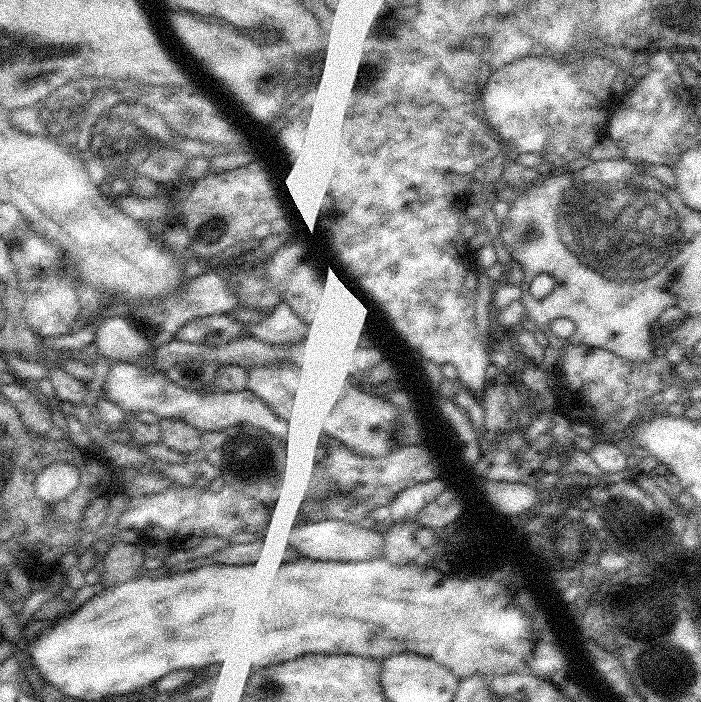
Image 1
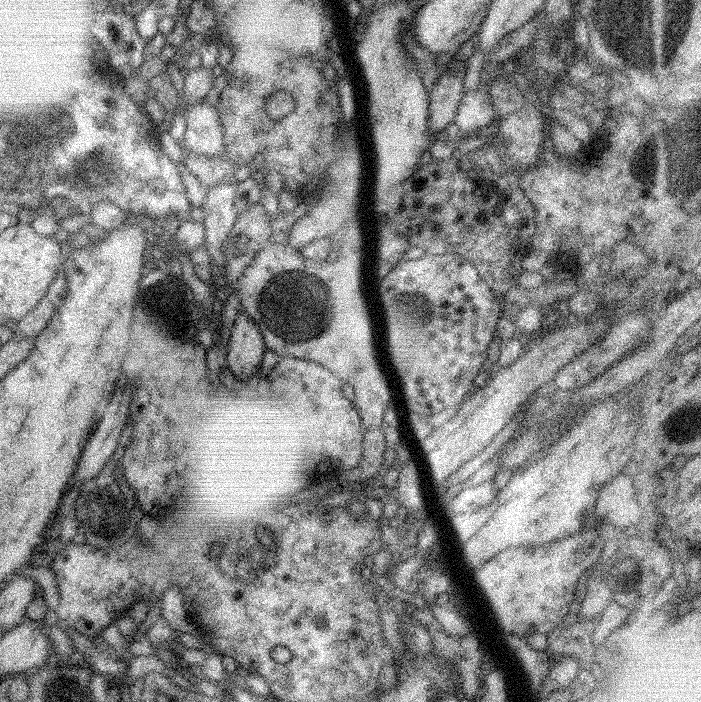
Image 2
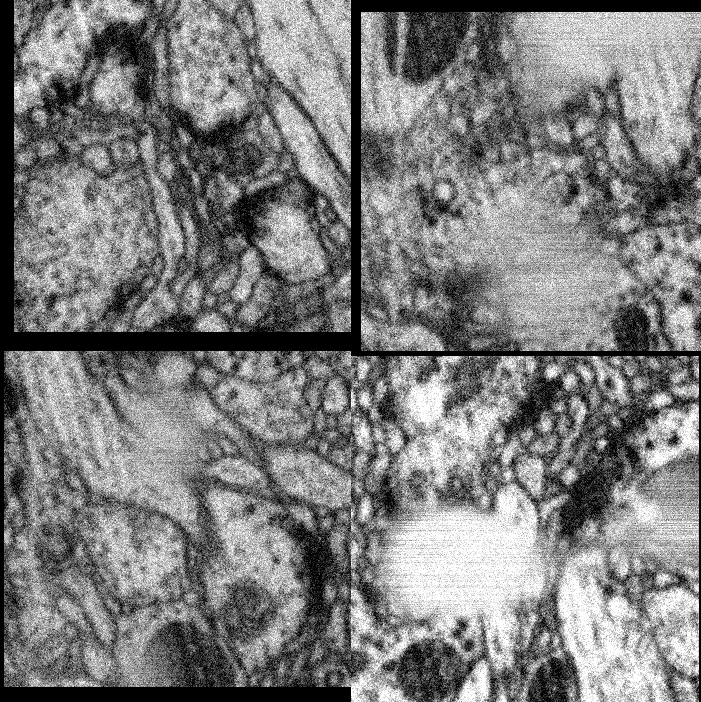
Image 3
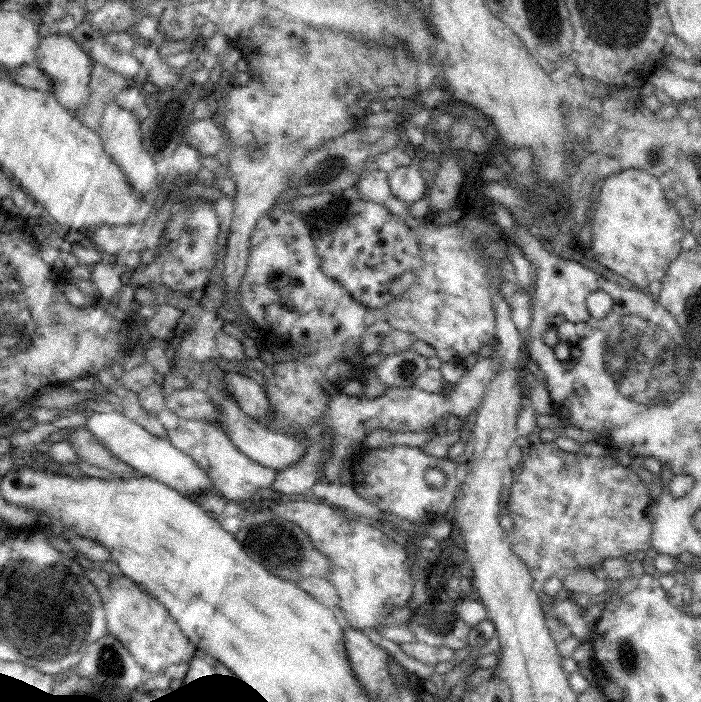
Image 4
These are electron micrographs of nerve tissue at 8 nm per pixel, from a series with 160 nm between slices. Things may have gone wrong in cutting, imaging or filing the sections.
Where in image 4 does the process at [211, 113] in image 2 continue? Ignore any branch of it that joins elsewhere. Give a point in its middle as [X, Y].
[156, 458]

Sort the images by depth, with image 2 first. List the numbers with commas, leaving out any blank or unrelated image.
2, 3, 4, 1

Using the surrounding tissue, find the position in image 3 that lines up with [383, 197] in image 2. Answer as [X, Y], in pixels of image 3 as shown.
[653, 200]

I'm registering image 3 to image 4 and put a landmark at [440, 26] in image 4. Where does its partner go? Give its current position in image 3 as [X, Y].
[375, 322]

